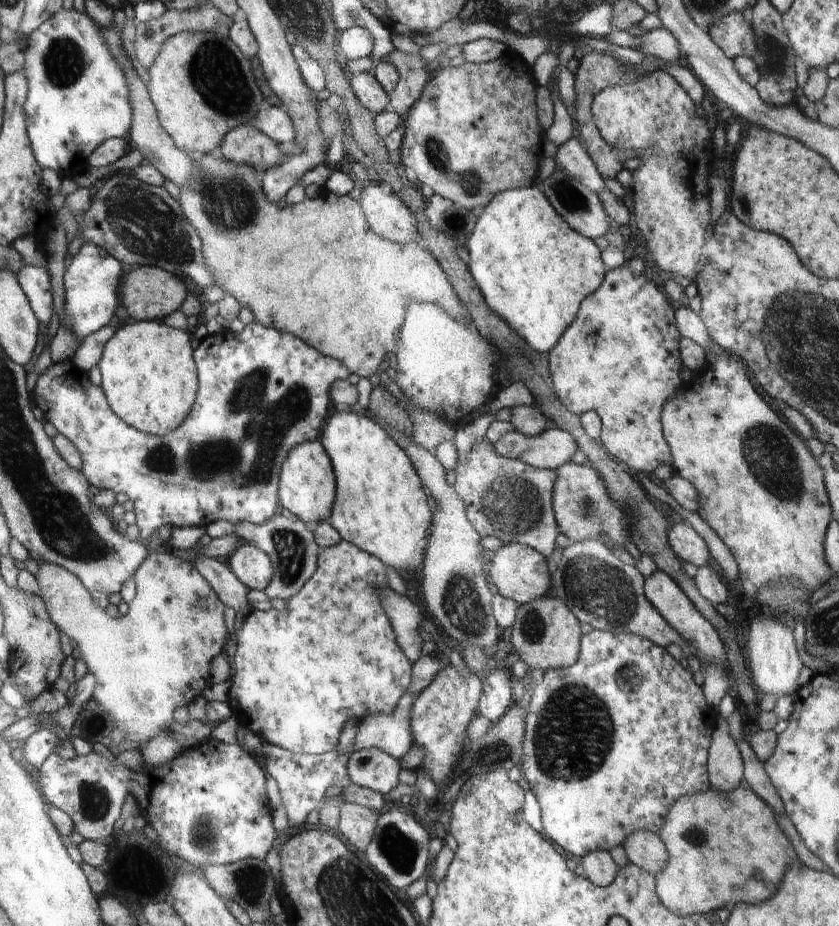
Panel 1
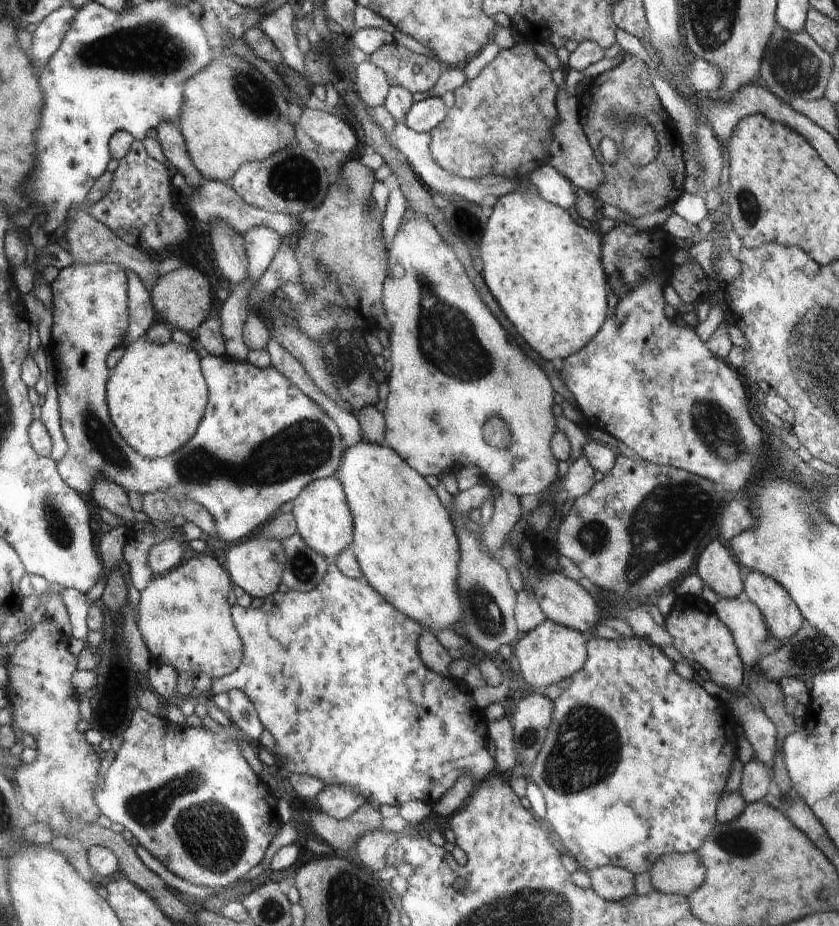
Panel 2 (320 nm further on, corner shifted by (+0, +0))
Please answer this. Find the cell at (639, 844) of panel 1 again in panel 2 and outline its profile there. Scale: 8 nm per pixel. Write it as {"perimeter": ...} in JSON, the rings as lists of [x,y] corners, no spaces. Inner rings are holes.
{"perimeter":[[[670,853],[662,856],[652,865],[649,870],[651,874],[651,883],[656,891],[666,894],[682,895],[688,897],[690,893],[694,893],[698,886],[704,882],[706,878],[706,868],[700,864],[698,854],[680,854]]]}

